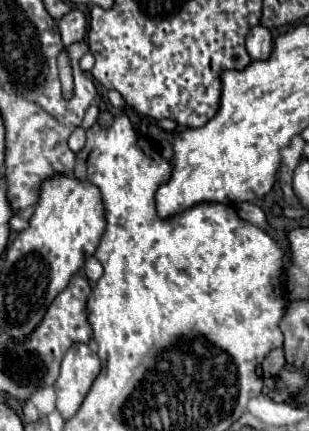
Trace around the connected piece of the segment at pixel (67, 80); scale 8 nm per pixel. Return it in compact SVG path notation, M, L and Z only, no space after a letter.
M62 52L58 57L59 78L62 83L62 92L65 99L70 99L73 94L73 76L68 56Z

